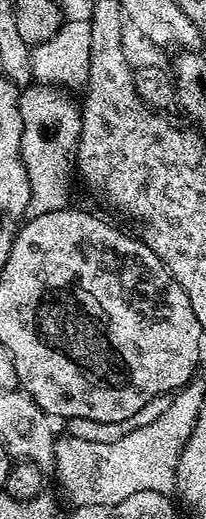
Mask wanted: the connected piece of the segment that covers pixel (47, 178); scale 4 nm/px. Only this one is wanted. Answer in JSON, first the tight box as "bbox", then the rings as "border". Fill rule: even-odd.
{"bbox":[18,83,82,217],"border":[[[34,83],[23,88],[18,98],[22,116],[22,162],[30,180],[30,217],[65,209],[71,204],[70,172],[75,172],[78,155],[74,133],[82,130],[82,111],[70,97],[73,96],[57,88]]]}

